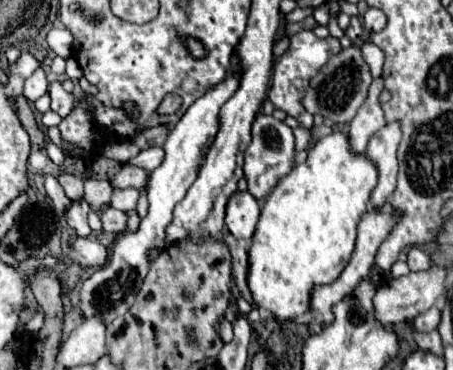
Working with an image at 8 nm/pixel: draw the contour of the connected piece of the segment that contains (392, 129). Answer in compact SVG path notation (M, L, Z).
M391 121L383 125L367 145L367 157L377 165L379 183L371 193L373 207L383 207L389 195L395 191L397 181L397 145L401 143L401 123Z

